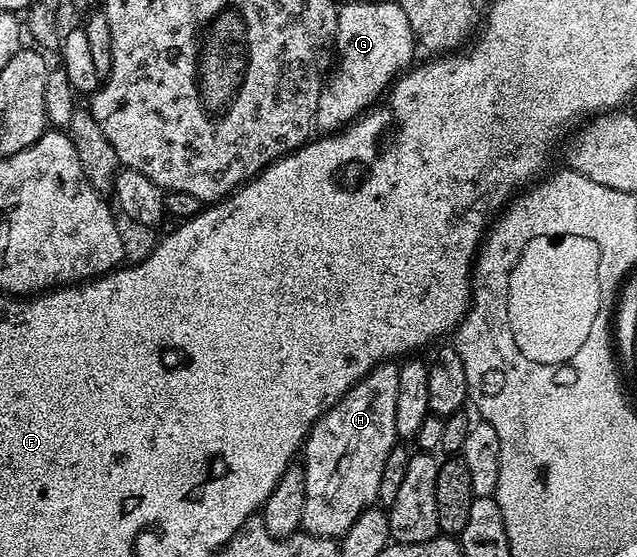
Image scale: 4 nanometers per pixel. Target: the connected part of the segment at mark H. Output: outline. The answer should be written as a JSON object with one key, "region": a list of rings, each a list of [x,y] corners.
{"region":[[[398,363],[377,365],[311,428],[301,449],[307,495],[302,531],[330,540],[341,538],[360,514],[378,501],[385,458],[397,447],[398,377]]]}

